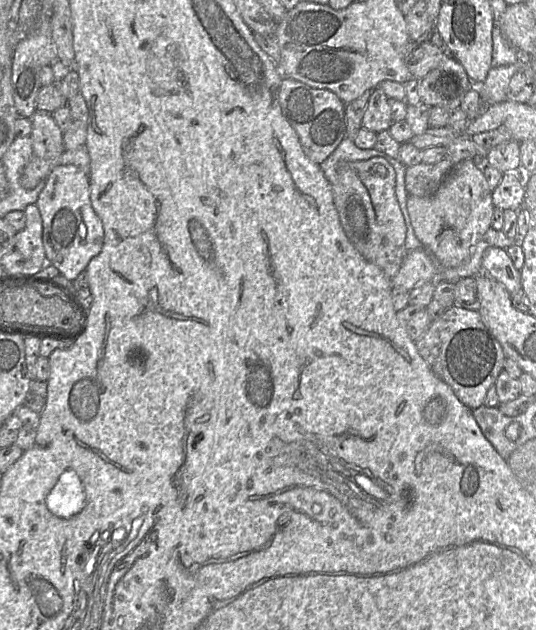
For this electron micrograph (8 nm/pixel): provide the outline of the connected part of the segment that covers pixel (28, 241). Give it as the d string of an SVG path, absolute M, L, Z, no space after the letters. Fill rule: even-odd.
M36 204L28 205L24 211L26 216L25 228L16 234L16 246L25 258L30 259L42 269L47 265L43 246L43 222Z

